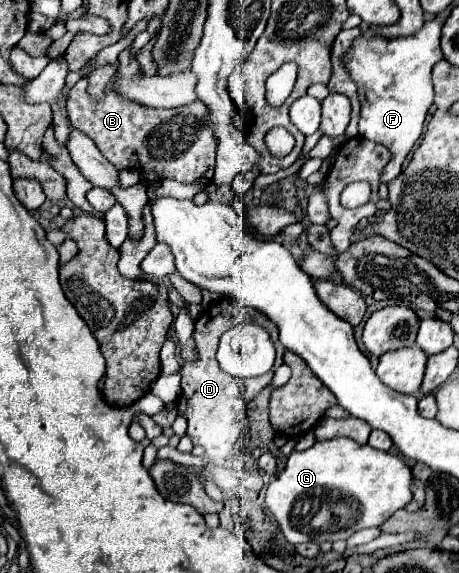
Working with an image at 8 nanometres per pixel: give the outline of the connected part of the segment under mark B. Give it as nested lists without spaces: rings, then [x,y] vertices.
[[[84,78],[72,88],[72,92],[68,96],[68,118],[70,118],[72,126],[76,126],[76,130],[84,132],[86,136],[90,136],[94,140],[94,144],[104,154],[104,158],[118,170],[136,168],[138,160],[160,160],[160,172],[164,172],[166,178],[172,178],[172,180],[178,180],[184,184],[204,180],[208,170],[210,170],[210,180],[214,176],[218,142],[216,142],[210,110],[202,102],[194,102],[194,104],[170,108],[170,110],[158,110],[158,108],[140,106],[136,102],[126,102],[126,98],[112,94],[112,90],[108,90],[108,88],[104,90],[104,98],[92,98],[88,94],[88,80]]]

